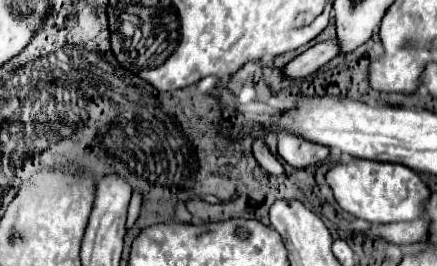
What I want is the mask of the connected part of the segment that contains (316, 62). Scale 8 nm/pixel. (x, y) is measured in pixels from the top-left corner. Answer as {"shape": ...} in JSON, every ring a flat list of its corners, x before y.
{"shape":[[329,40,329,42,319,42,315,46,311,46,309,50,305,50,303,54,299,54,297,58,293,58,285,68,283,74,291,80,295,78,305,78,309,74,313,74,315,70,319,70,321,66,325,66,329,60,333,60,339,54,339,42,337,40]]}

